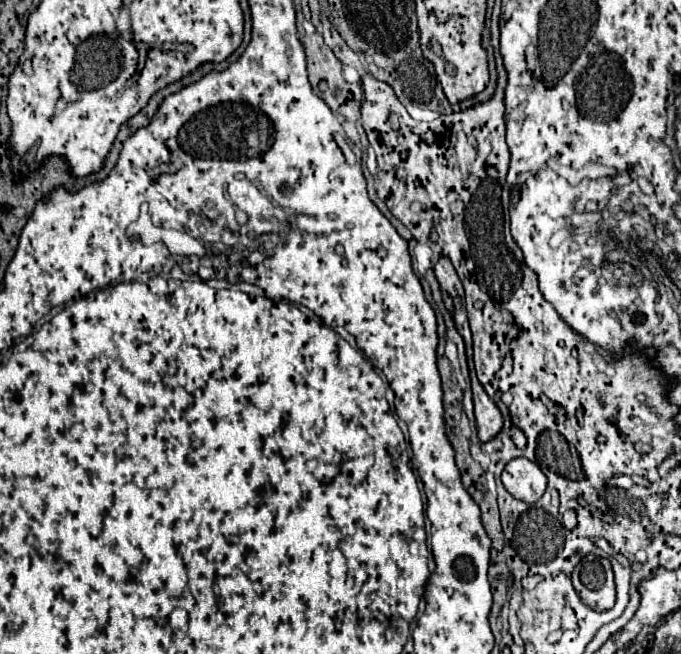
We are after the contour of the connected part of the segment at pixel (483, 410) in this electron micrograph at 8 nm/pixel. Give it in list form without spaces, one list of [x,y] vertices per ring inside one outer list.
[[[474,389],[474,415],[476,415],[476,427],[478,427],[478,437],[480,441],[488,441],[494,435],[498,435],[498,431],[502,429],[502,415],[498,411],[498,407],[494,405],[494,401],[486,395],[486,391],[482,389]]]

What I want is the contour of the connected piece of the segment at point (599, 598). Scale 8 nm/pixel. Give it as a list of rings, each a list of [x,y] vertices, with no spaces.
[[[586,555],[572,575],[572,583],[580,599],[592,609],[604,611],[616,603],[612,565],[606,557]]]

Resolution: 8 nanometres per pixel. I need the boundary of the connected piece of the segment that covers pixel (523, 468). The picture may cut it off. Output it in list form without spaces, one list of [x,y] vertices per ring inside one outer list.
[[[518,457],[506,465],[502,473],[502,483],[516,499],[536,503],[544,495],[548,479],[534,461]]]

